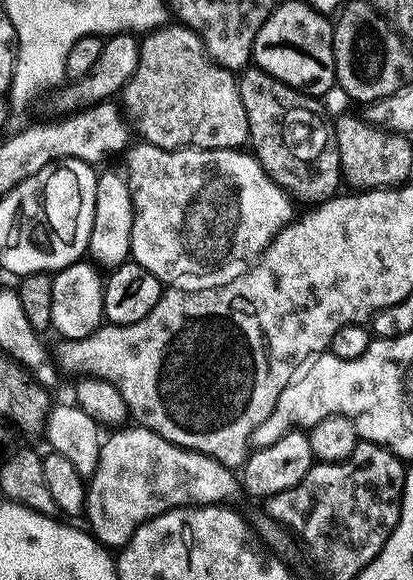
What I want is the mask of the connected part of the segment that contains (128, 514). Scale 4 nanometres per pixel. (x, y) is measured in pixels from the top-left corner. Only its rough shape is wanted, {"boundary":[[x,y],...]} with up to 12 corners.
{"boundary":[[127,424],[103,439],[86,525],[122,548],[179,506],[234,503],[232,467]]}

